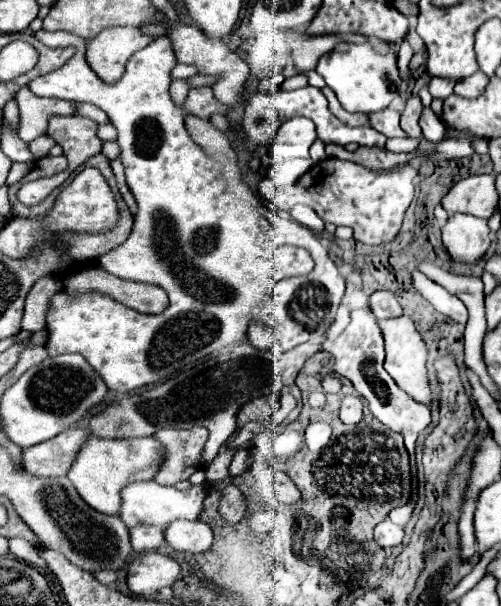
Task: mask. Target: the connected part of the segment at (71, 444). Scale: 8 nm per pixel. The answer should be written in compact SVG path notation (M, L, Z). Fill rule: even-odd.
M68 428L54 436L52 440L40 442L22 452L22 466L32 476L64 476L72 466L76 452L80 450L82 440L88 432L82 428Z

